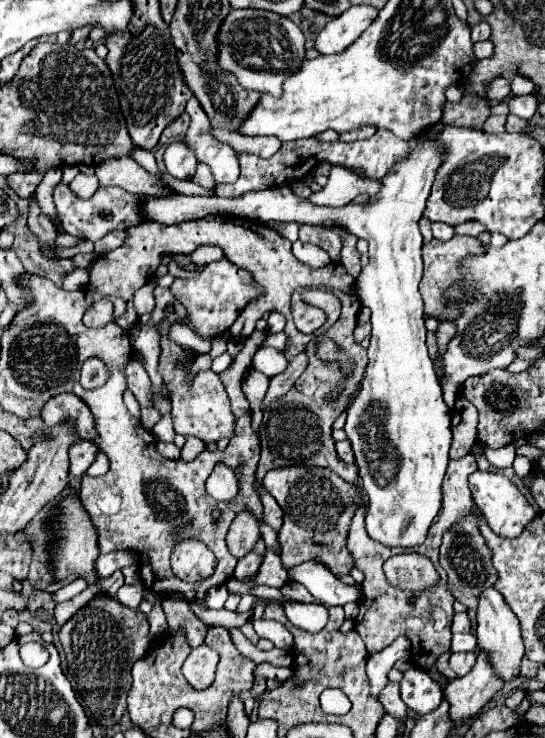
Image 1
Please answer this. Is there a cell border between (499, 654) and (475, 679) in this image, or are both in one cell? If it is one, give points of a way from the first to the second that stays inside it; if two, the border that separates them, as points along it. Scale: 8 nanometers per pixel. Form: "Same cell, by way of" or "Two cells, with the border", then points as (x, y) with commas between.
Two cells, with the border (476, 650), (485, 650), (485, 653), (489, 654), (494, 670), (497, 670), (497, 673), (506, 682)

